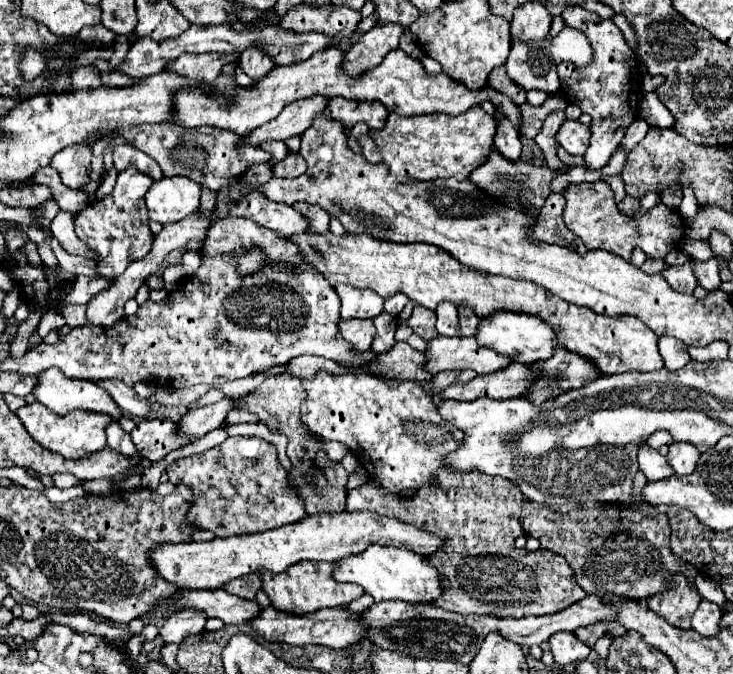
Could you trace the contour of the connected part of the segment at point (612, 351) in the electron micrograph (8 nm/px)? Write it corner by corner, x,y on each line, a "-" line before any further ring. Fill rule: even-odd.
304,233
294,235
292,241
306,253
306,259
312,261
312,265
330,281
330,285
348,283
354,287
372,289
384,299
402,291
404,295
408,295
410,299
414,299
430,311
436,311
438,303
442,301
452,301
454,305
468,303
478,317
490,315
498,309
536,315
554,329
556,341
564,349
596,361
600,371
606,375
624,371
656,371
664,367
664,361
658,353
658,337
638,317
600,315
594,313
590,307
580,307
564,299
556,299
556,295
544,291
542,287
536,287
536,283
532,281
514,281
508,277
480,273
472,267
462,265
448,251
436,245
388,243
354,233
348,233
344,237
336,237
332,233
-
316,251
322,253
322,259
316,255

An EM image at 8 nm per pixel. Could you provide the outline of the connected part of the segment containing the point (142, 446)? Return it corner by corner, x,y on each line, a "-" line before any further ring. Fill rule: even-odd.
142,419
136,423
132,435
132,441
138,449
140,457
146,457
150,461
160,461
164,455
180,447
180,439
172,435
172,427
176,427
170,419

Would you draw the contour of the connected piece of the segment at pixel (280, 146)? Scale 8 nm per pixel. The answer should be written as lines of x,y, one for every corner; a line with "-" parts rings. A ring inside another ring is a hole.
268,141
268,143
262,145
262,149
272,155
272,161
270,161
272,165
278,163
278,161
282,161
288,155
288,147
282,141

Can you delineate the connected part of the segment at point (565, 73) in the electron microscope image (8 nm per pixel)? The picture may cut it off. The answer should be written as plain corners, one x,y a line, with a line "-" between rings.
578,5
566,7
562,17
568,27
584,31
594,49
594,61
586,69
580,71
572,63
558,63
558,75
568,103
578,105
582,113
588,113
592,117
590,123
592,135
590,135
590,145
584,153
584,161
588,171
596,171
608,163
610,155
620,145
628,125
632,123
632,119
636,119
636,105
628,97
632,91
632,81
638,73
638,59
632,47
626,43
622,31
612,23
612,19
602,19
596,13
586,11
584,7

